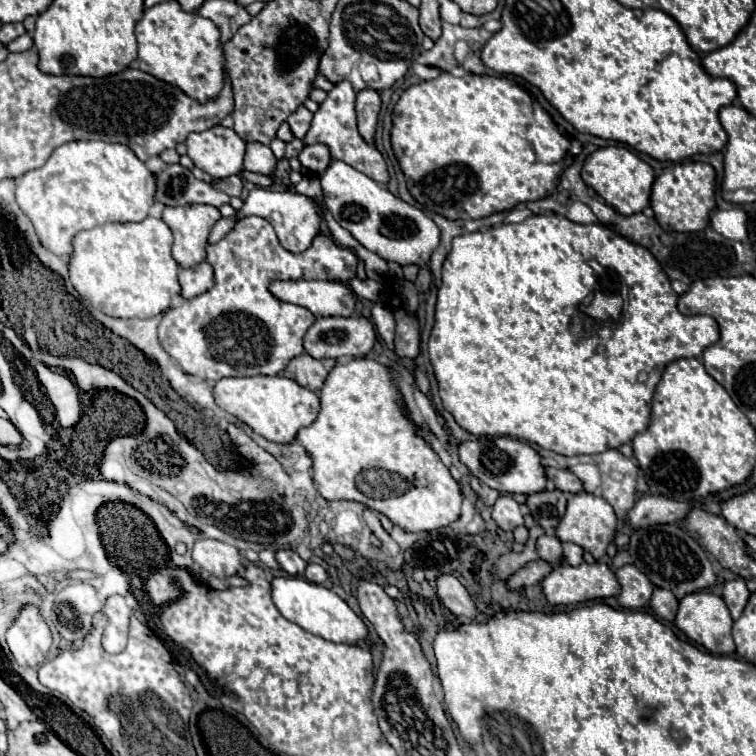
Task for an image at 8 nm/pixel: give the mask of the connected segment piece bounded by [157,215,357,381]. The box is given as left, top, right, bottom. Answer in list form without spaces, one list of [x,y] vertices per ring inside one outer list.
[[[251,215],[235,223],[235,227],[217,243],[207,243],[205,247],[209,265],[213,267],[213,281],[215,285],[205,291],[203,295],[197,295],[189,301],[183,301],[181,307],[169,309],[161,323],[159,323],[159,343],[161,347],[177,359],[181,369],[185,373],[197,375],[205,381],[217,381],[223,377],[255,377],[255,375],[279,375],[285,365],[303,353],[303,337],[311,323],[315,321],[315,315],[309,313],[305,307],[297,307],[293,303],[285,303],[275,299],[269,293],[269,283],[275,279],[287,281],[287,279],[341,279],[341,283],[347,283],[355,277],[357,269],[357,255],[347,249],[339,247],[333,239],[325,235],[317,235],[313,245],[293,255],[287,249],[281,247],[275,229],[271,223],[263,217]]]

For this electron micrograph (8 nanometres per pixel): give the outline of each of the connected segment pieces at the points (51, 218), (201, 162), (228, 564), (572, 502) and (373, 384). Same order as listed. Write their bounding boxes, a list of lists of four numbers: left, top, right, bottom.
[[15,141,155,255],[185,127,245,179],[193,539,241,579],[555,491,617,561],[295,357,461,531]]

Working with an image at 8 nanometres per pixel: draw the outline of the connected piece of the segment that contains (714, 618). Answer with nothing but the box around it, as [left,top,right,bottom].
[675,591,735,655]

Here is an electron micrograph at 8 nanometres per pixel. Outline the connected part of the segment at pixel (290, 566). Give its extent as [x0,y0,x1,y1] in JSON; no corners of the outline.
[277,549,307,577]

